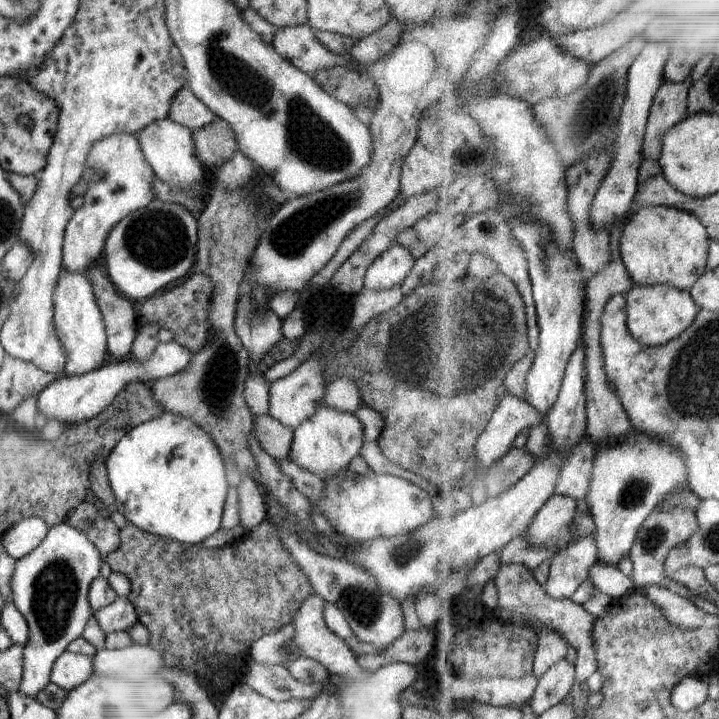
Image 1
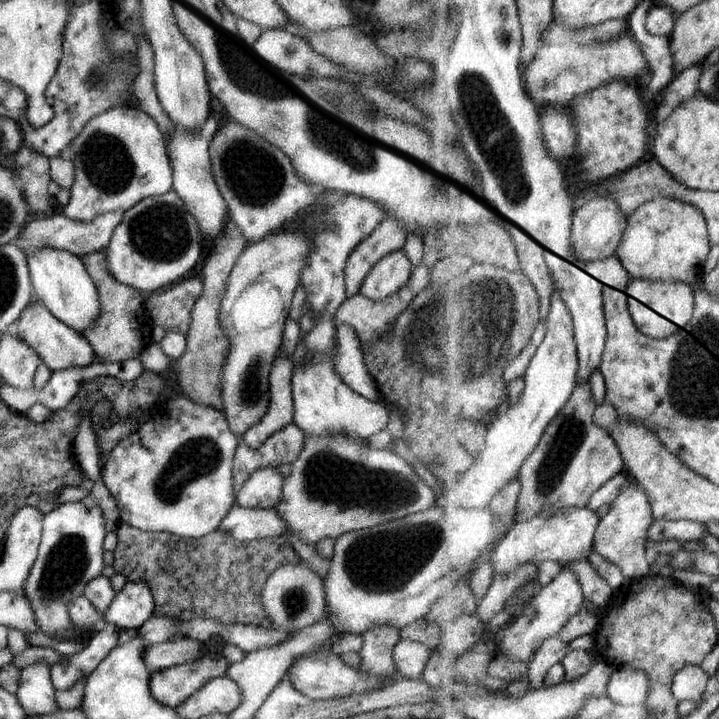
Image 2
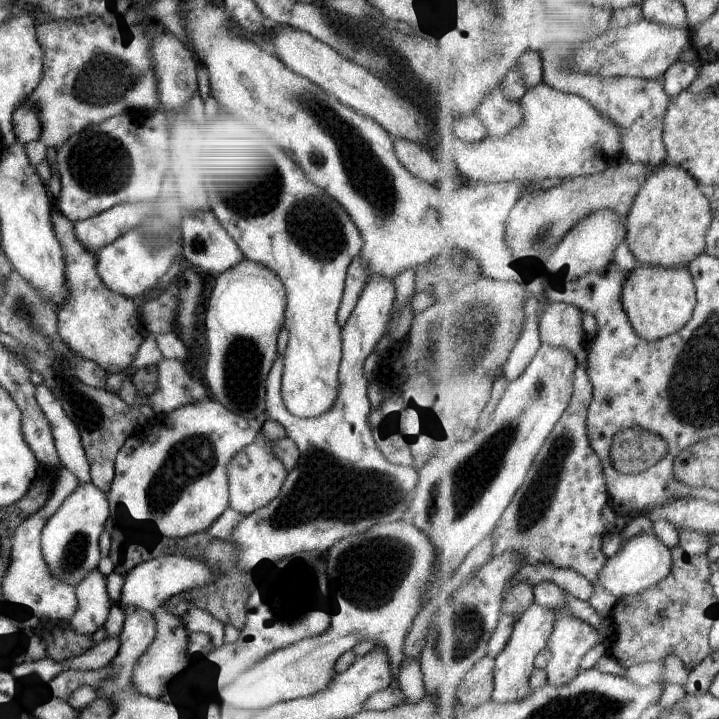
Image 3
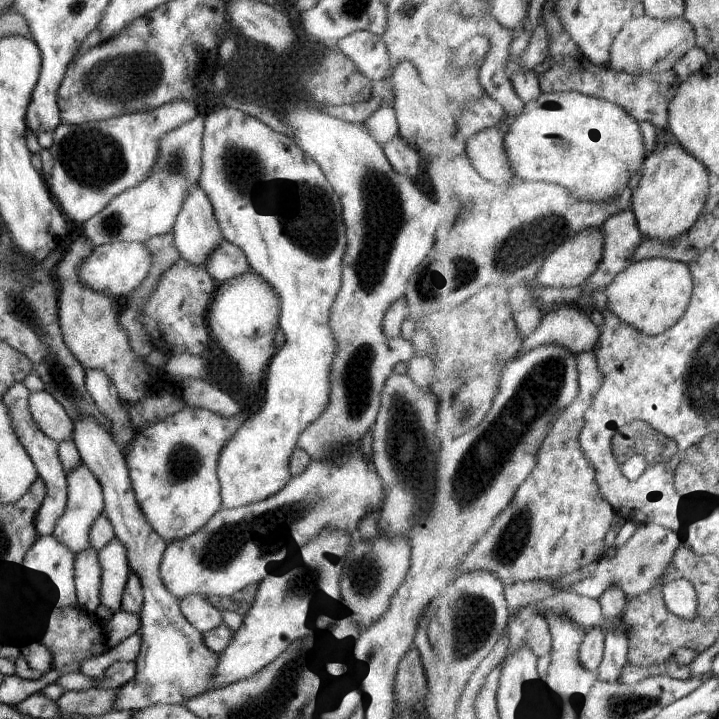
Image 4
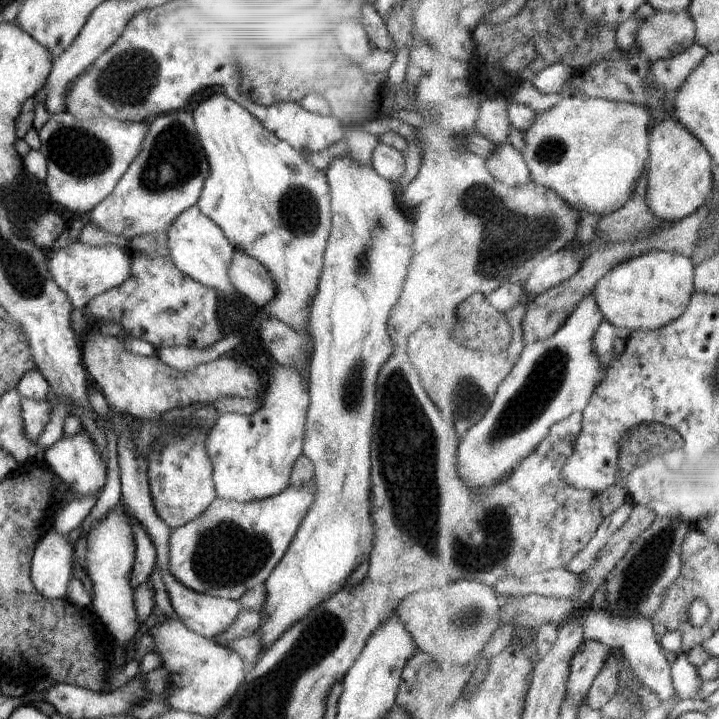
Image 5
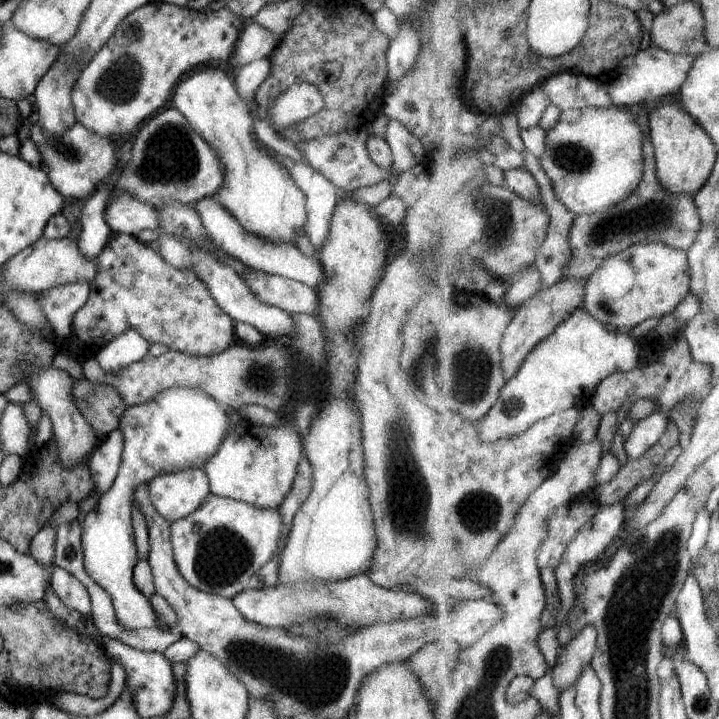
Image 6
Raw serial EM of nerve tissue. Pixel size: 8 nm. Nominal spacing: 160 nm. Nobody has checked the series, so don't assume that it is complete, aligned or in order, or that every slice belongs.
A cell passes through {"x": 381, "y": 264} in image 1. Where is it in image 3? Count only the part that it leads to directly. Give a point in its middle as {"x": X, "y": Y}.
{"x": 342, "y": 485}

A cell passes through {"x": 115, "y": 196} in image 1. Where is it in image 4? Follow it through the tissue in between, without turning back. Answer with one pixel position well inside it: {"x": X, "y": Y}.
{"x": 92, "y": 162}

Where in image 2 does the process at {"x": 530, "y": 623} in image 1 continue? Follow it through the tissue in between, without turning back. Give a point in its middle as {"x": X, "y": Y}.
{"x": 551, "y": 653}

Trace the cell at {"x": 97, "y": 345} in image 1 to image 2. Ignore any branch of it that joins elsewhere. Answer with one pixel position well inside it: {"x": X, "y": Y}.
{"x": 60, "y": 281}

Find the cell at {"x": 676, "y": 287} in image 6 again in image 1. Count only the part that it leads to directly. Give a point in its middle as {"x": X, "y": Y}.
{"x": 660, "y": 314}

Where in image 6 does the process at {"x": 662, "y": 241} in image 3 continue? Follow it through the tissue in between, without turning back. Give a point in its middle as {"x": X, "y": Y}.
{"x": 686, "y": 157}

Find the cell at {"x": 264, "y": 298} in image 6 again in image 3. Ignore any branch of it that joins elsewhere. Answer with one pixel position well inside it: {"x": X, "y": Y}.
{"x": 205, "y": 244}

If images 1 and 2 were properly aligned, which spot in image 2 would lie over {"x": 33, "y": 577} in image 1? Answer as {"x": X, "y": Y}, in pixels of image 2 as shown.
{"x": 34, "y": 575}

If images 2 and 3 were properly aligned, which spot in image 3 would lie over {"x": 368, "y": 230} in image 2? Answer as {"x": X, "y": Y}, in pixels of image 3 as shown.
{"x": 361, "y": 240}

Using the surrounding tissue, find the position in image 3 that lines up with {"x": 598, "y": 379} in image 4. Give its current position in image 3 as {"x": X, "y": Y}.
{"x": 598, "y": 379}

